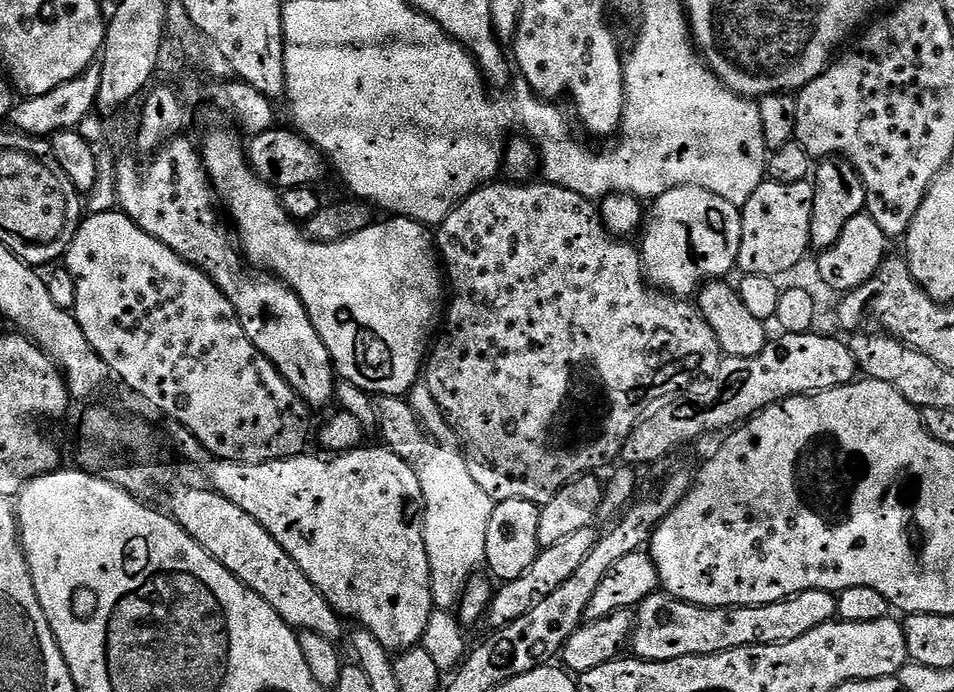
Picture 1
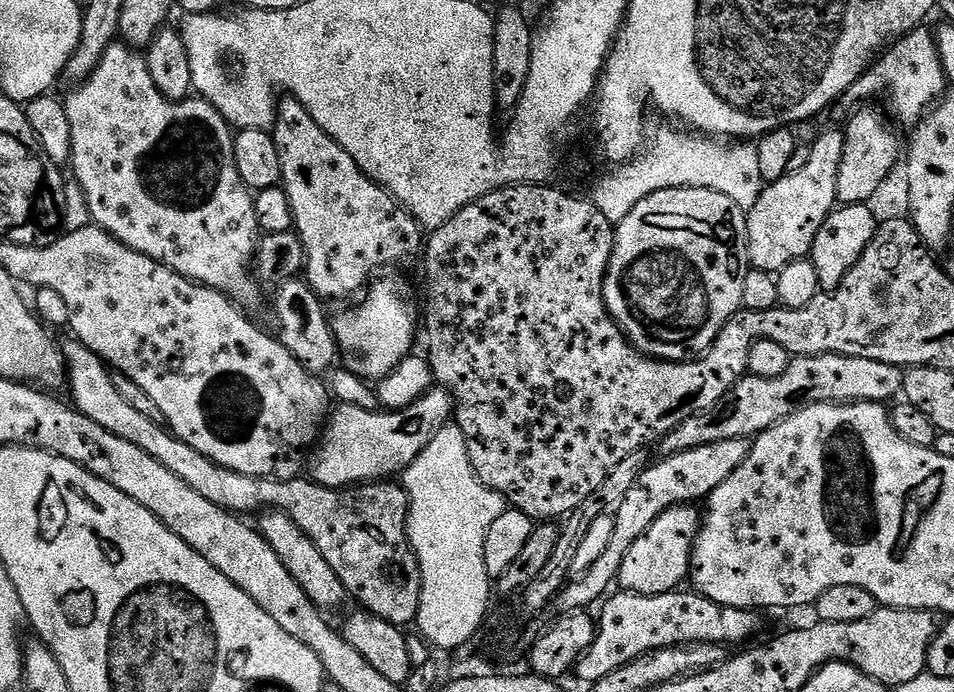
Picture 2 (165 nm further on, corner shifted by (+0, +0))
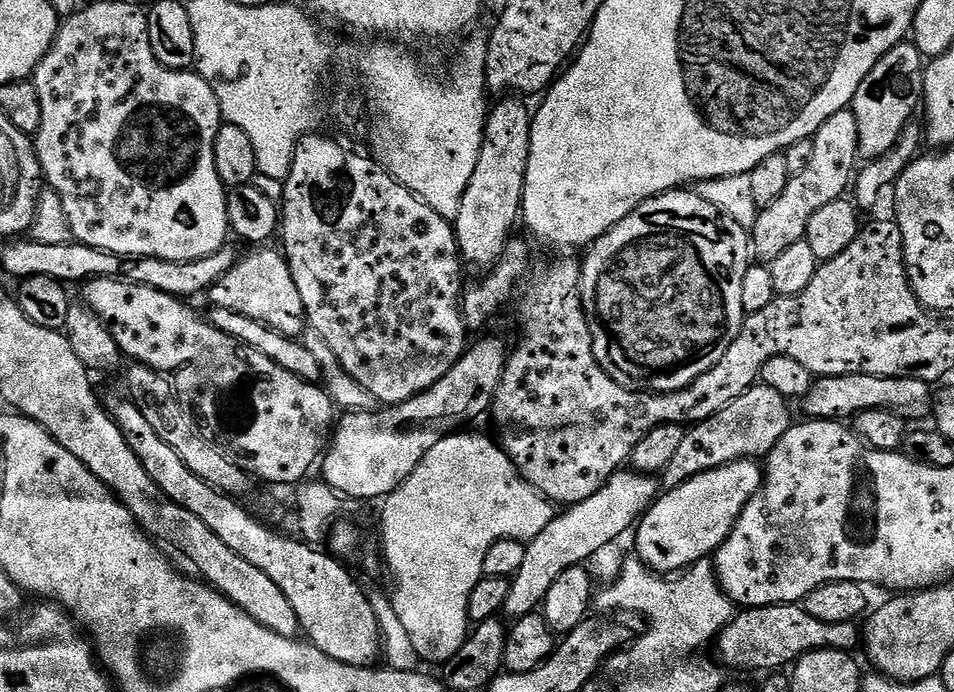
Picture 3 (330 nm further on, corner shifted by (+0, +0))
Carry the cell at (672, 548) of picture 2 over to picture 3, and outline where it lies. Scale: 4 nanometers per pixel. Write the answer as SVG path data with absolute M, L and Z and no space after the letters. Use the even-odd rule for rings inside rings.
M739 460L738 462L730 462L726 466L722 466L718 470L706 470L706 474L698 474L694 478L690 478L686 482L682 482L682 486L667 489L663 494L656 497L655 502L648 507L648 511L640 517L635 525L636 532L636 552L635 555L651 572L657 574L680 574L685 570L697 564L700 560L707 560L722 546L722 542L726 542L726 538L730 538L730 534L734 530L734 526L738 522L738 518L742 514L742 510L746 506L746 502L750 502L750 498L754 498L754 494L764 485L764 469L756 460Z

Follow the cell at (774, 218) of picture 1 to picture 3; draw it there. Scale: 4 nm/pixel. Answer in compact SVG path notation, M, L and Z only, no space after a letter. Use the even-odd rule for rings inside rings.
M851 110L830 114L812 141L814 154L810 157L810 166L790 178L786 190L782 190L780 197L775 202L770 202L770 206L760 210L756 224L750 229L750 248L757 261L771 262L789 246L794 246L794 242L802 240L810 217L821 206L841 199L847 193L844 191L847 188L849 191L853 183L858 171L856 160L859 161L861 155L858 146L858 118L854 118Z

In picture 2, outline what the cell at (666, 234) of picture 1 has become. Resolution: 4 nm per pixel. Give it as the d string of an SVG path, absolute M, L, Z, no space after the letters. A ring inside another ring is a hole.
M671 188L670 190L662 190L658 194L650 194L646 198L642 198L642 202L638 202L638 206L634 206L634 210L630 210L630 214L626 214L626 218L622 218L622 222L615 225L615 230L616 241L614 242L614 250L610 254L608 273L604 279L604 301L606 302L606 310L612 316L613 322L619 324L624 335L627 336L629 344L637 348L643 356L651 356L653 360L669 360L675 364L684 364L688 360L695 360L710 351L712 343L715 342L722 330L722 326L726 326L726 322L730 322L733 316L741 311L742 308L742 286L746 283L746 274L750 271L748 262L748 217L745 209L739 208L734 201L726 198L726 194L718 194L714 190L706 190L705 188Z

